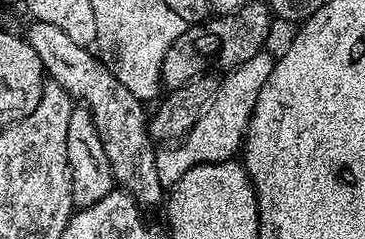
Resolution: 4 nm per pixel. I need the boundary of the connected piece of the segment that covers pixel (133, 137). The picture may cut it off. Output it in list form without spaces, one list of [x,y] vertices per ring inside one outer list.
[[[33,20],[28,25],[24,38],[40,57],[47,76],[54,83],[61,85],[75,102],[83,103],[89,109],[108,156],[115,184],[133,196],[139,206],[159,206],[164,197],[164,184],[156,172],[157,152],[149,134],[145,104],[118,80],[108,65],[106,67],[94,57],[89,48],[77,45],[68,33],[61,32],[56,25],[50,25],[48,22]]]

